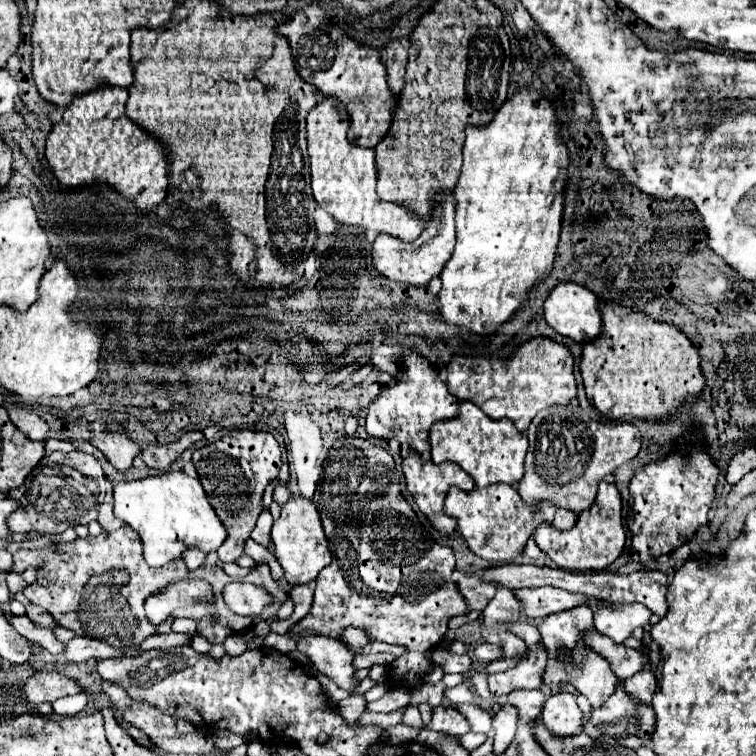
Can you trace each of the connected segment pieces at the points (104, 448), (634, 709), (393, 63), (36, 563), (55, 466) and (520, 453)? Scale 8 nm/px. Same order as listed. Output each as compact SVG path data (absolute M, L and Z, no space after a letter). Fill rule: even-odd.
M126 431L118 433L102 433L100 439L92 439L92 445L104 453L108 463L118 469L118 473L126 473L132 467L134 457L140 453L140 447L136 441L128 439Z
M618 681L618 687L614 691L616 697L612 697L606 705L602 705L600 709L592 711L592 717L586 719L584 725L584 733L588 733L590 737L598 739L598 741L608 741L612 745L624 745L630 749L638 749L654 731L654 711L650 705L640 705L638 701L630 699L624 693L624 683Z
M390 41L386 45L384 53L384 65L388 71L388 87L394 97L400 97L404 89L404 71L408 63L408 47L404 41Z
M120 527L118 531L106 533L102 531L98 537L86 537L86 539L74 539L72 543L50 543L42 549L20 549L18 553L14 553L14 567L16 573L22 573L30 567L36 569L36 581L32 585L26 587L24 595L44 607L48 613L54 615L54 619L62 625L68 627L72 631L76 631L78 635L86 635L86 637L98 637L98 639L108 639L112 635L116 635L122 641L130 641L132 647L124 647L124 649L136 649L148 635L156 633L156 627L148 623L148 619L143 612L144 600L148 596L162 592L163 588L170 585L170 581L176 581L176 573L182 573L182 579L190 579L192 573L186 569L184 563L170 563L168 567L154 568L147 565L142 555L142 541L134 529L130 527ZM118 571L128 571L128 576L123 577L120 581L120 576L116 576Z
M82 451L50 453L42 457L18 489L10 491L8 497L24 507L24 511L20 509L10 515L10 529L16 533L26 533L32 529L42 533L62 533L76 523L88 525L98 517L98 507L102 505L108 487L112 487L112 483L104 477L100 461L94 455Z
M470 401L460 403L460 415L456 419L442 421L432 427L430 445L434 463L452 461L460 465L474 479L476 487L486 487L492 483L516 485L524 475L524 457L528 449L526 437L518 433L514 423L508 419L494 421Z

